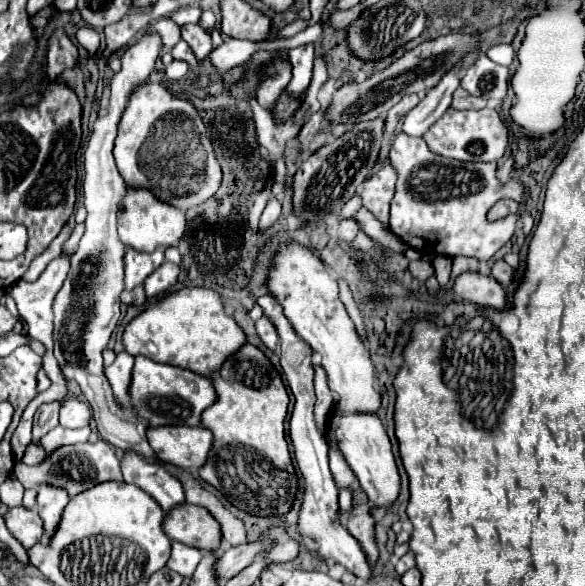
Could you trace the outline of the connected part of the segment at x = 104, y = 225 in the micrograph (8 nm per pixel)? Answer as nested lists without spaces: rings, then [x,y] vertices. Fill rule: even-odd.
[[[144,32],[136,44],[128,46],[122,54],[122,70],[118,74],[112,76],[112,96],[110,96],[110,108],[108,114],[104,118],[98,118],[94,122],[94,130],[92,136],[88,140],[86,152],[84,152],[84,206],[86,206],[86,222],[84,222],[84,236],[80,240],[80,246],[76,250],[76,254],[70,258],[70,272],[62,284],[62,288],[58,290],[56,298],[54,298],[54,356],[60,364],[60,370],[66,380],[76,380],[82,388],[82,394],[86,396],[86,400],[90,402],[92,410],[94,410],[94,420],[98,426],[98,432],[102,436],[102,440],[106,440],[112,446],[118,448],[134,448],[136,452],[142,452],[146,456],[154,456],[148,440],[146,440],[146,426],[140,420],[134,420],[130,410],[120,408],[114,402],[110,384],[104,376],[104,368],[102,368],[102,352],[110,342],[110,336],[118,324],[120,318],[120,294],[124,290],[124,252],[126,246],[120,242],[118,232],[116,232],[116,216],[122,204],[122,196],[126,196],[126,184],[122,180],[122,176],[118,174],[118,168],[114,164],[114,156],[112,156],[112,148],[114,148],[114,138],[118,132],[118,122],[122,118],[122,112],[130,100],[130,96],[134,94],[134,90],[142,84],[146,84],[150,72],[154,70],[154,64],[160,56],[162,50],[162,38],[158,32]]]

